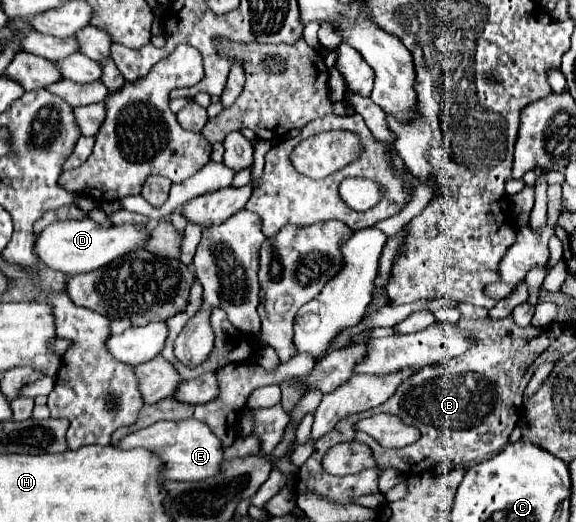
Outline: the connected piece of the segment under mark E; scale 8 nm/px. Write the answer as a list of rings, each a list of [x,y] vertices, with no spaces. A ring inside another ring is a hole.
[[[178,420],[178,422],[156,422],[144,430],[128,434],[120,448],[146,448],[154,454],[158,454],[164,464],[164,478],[166,480],[186,480],[186,482],[198,482],[206,478],[214,478],[222,474],[222,462],[224,462],[224,448],[220,438],[212,434],[212,430],[198,420]]]

